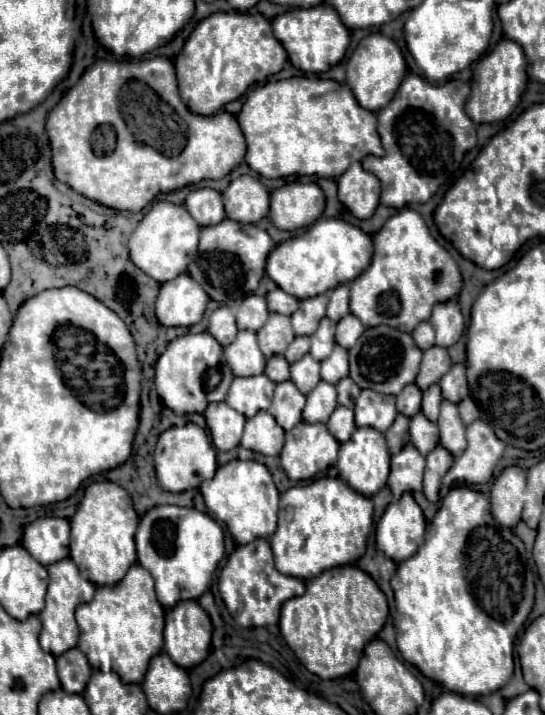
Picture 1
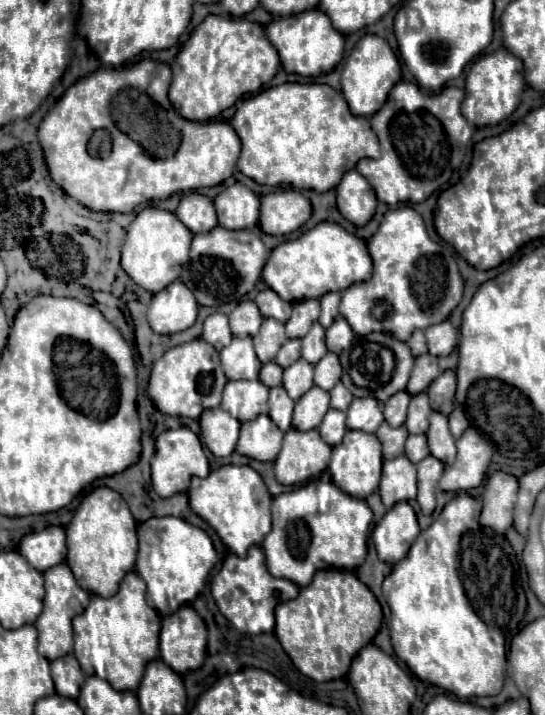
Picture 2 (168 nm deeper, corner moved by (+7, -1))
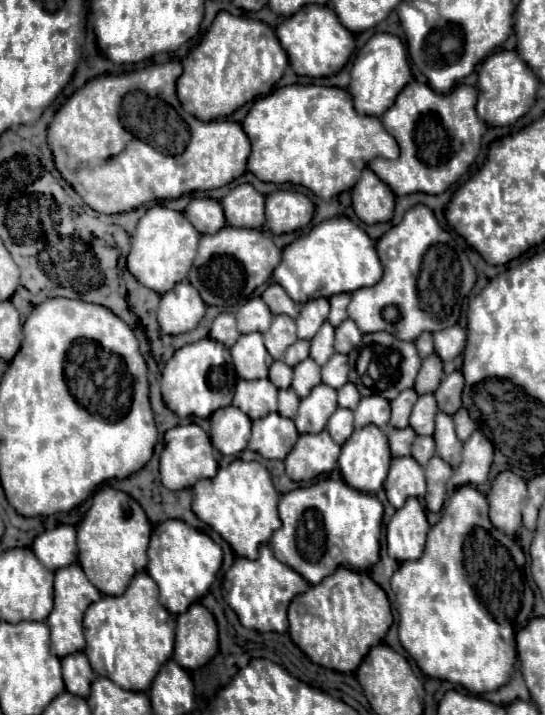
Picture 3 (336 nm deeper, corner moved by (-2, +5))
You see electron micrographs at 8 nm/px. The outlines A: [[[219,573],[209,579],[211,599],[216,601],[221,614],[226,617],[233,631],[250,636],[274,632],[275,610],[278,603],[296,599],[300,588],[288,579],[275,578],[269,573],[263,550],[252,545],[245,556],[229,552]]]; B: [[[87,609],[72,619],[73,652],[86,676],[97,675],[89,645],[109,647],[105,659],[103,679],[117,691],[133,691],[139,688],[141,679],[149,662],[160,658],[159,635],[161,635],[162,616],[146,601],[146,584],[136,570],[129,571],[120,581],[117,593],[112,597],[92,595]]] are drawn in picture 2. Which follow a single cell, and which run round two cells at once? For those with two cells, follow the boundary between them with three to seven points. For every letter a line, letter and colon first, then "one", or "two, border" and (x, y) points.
A: one
B: one

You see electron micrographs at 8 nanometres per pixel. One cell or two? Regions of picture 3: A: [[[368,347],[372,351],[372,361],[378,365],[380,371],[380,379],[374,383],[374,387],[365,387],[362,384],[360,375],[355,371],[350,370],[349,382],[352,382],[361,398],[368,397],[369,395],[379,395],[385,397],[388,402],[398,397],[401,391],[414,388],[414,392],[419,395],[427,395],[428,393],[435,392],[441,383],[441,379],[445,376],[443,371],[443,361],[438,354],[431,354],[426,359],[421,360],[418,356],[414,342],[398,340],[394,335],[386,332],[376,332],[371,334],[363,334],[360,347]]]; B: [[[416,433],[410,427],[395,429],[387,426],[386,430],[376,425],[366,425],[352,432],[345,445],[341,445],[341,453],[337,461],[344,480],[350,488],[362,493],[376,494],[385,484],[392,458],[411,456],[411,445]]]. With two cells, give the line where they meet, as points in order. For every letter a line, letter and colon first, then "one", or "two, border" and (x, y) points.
A: two, border (421, 360), (417, 375), (414, 378), (413, 387)
B: two, border (385, 430), (389, 452), (392, 457)

